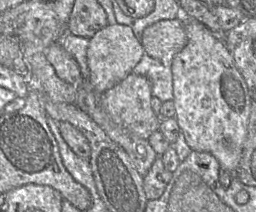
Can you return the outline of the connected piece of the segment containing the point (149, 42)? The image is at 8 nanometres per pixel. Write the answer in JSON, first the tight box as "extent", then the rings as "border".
{"extent":[140,20,187,67],"border":[[[160,20],[146,27],[140,40],[145,53],[171,67],[174,57],[187,44],[184,20]]]}

